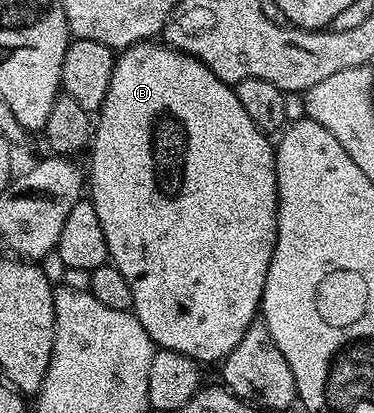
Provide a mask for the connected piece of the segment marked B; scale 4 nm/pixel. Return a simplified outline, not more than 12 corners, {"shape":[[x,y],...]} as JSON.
{"shape":[[117,54],[88,199],[158,349],[260,313],[275,146],[203,61]]}

